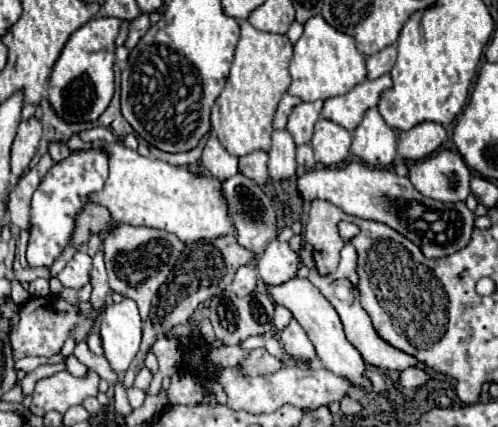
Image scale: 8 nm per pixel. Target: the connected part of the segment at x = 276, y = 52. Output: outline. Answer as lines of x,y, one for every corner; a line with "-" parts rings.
243,20
239,26
241,40
235,50
231,74
227,78
225,90
221,92
211,110
213,132
217,134
223,148
237,158
247,156
255,150
267,152
271,148
273,116
281,96
291,84
289,60
293,56
293,46
287,36
255,30
247,20

